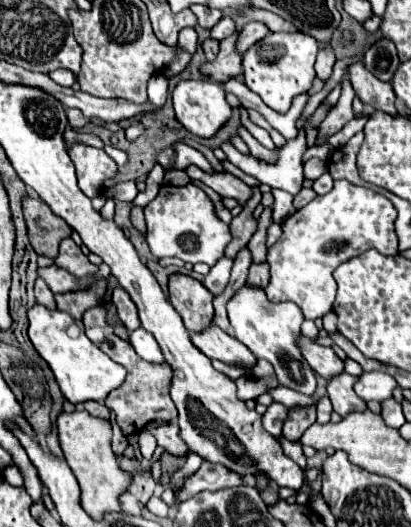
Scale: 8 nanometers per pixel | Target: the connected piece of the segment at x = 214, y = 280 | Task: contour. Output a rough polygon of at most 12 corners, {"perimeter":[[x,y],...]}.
{"perimeter":[[219,258],[211,266],[203,284],[215,296],[229,282],[233,260]]}

